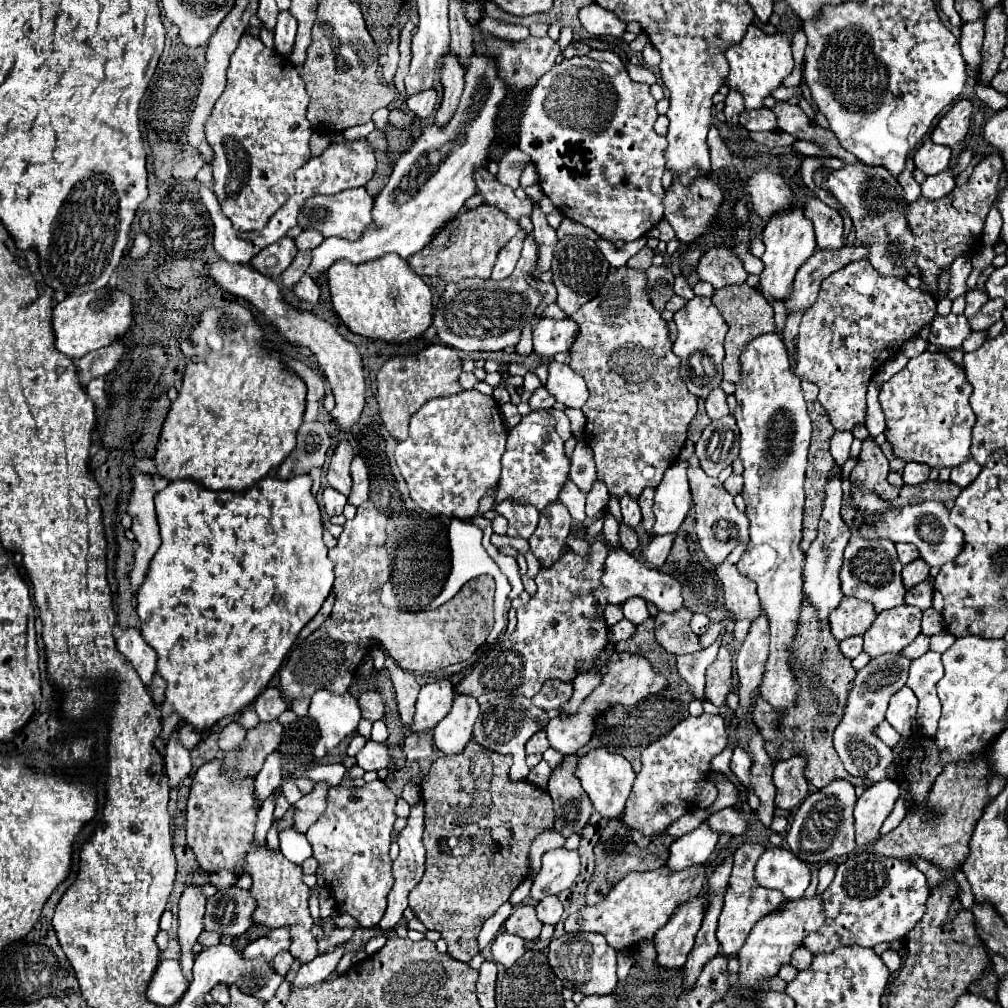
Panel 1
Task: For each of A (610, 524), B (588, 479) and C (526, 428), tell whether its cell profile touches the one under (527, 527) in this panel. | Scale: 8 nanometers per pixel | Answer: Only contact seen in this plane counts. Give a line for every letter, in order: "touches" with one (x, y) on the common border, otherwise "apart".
A: apart
B: apart
C: touches (519, 502)

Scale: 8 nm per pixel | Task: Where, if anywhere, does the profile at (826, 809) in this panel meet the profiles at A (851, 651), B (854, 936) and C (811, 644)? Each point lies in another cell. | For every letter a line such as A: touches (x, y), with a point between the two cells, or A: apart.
A: apart
B: touches (847, 855)
C: touches (834, 780)

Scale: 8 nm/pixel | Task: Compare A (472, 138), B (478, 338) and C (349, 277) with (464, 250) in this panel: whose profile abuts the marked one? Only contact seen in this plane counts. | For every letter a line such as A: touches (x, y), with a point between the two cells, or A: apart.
A: touches (432, 238)
B: touches (469, 277)
C: touches (413, 270)

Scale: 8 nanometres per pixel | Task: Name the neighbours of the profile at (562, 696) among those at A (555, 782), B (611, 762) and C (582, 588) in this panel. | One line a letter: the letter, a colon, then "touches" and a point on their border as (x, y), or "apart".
A: apart
B: apart
C: touches (547, 681)

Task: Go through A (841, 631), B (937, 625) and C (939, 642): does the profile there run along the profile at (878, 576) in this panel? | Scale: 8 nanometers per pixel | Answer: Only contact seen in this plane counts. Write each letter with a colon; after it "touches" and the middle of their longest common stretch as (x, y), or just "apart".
A: touches (863, 600)
B: apart
C: apart

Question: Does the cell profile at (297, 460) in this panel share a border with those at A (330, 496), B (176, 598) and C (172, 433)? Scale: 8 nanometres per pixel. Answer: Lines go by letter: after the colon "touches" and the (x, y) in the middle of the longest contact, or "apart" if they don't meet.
A: apart
B: touches (289, 477)
C: touches (289, 451)

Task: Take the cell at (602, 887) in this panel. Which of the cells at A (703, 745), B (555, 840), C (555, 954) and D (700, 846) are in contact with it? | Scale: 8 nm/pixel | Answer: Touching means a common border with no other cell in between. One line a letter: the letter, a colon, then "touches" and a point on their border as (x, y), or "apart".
A: touches (625, 825)
B: apart
C: apart
D: touches (669, 851)

